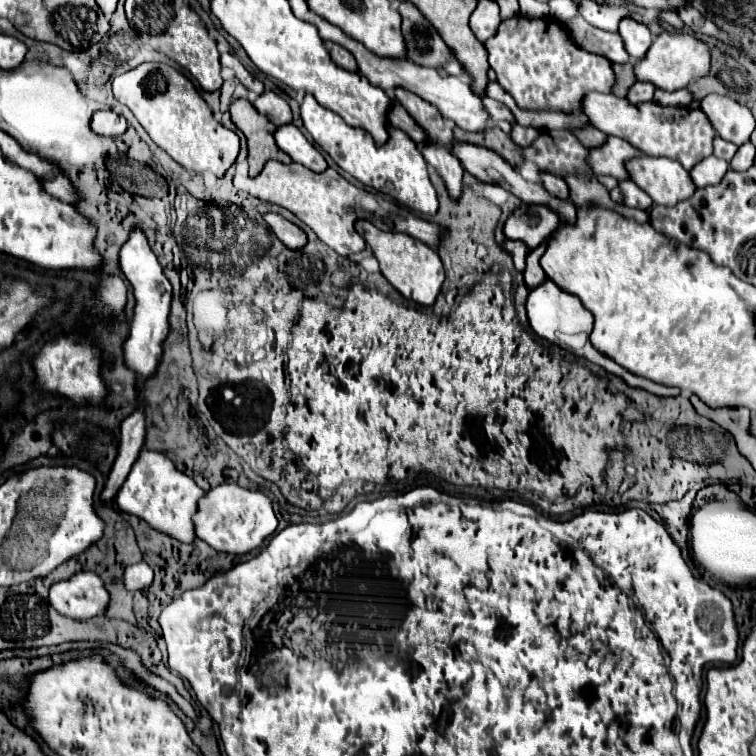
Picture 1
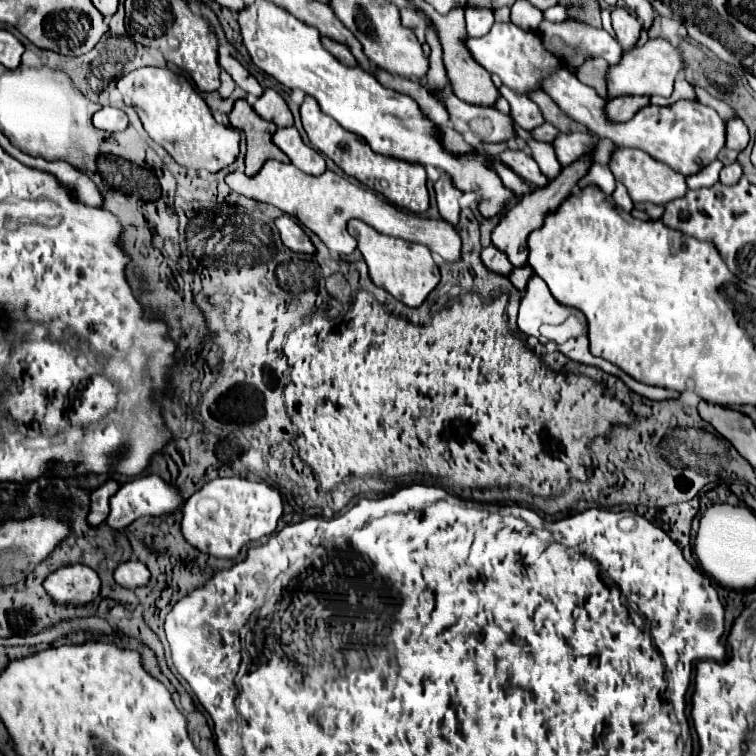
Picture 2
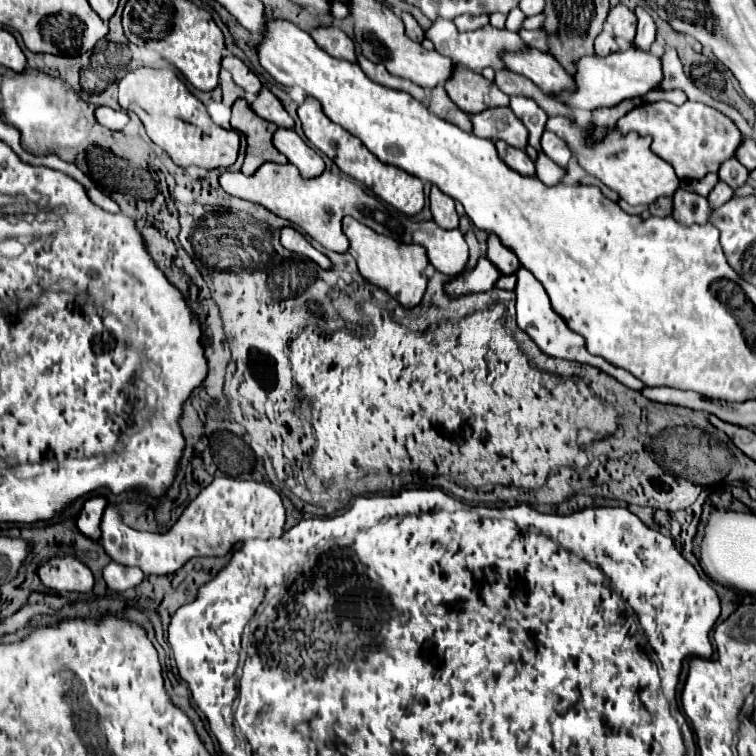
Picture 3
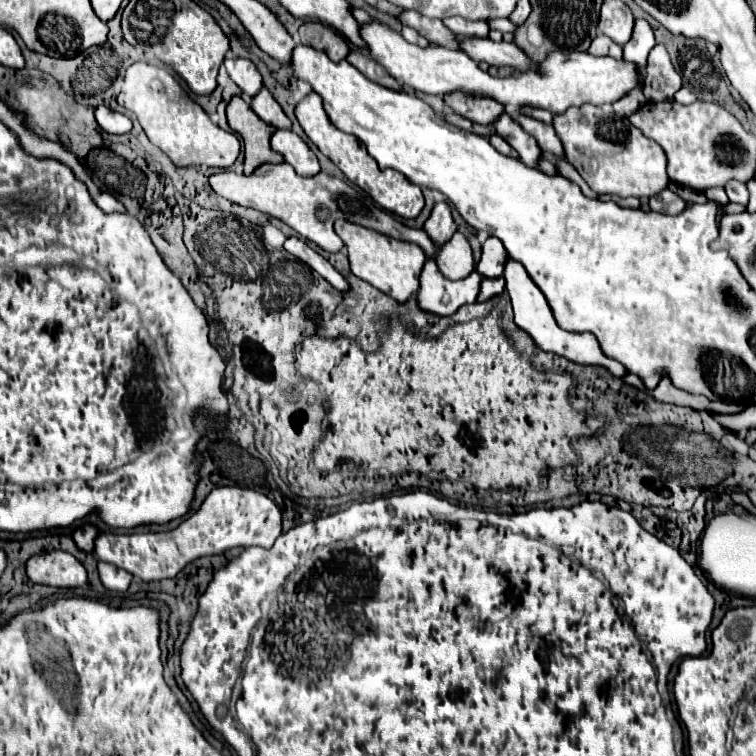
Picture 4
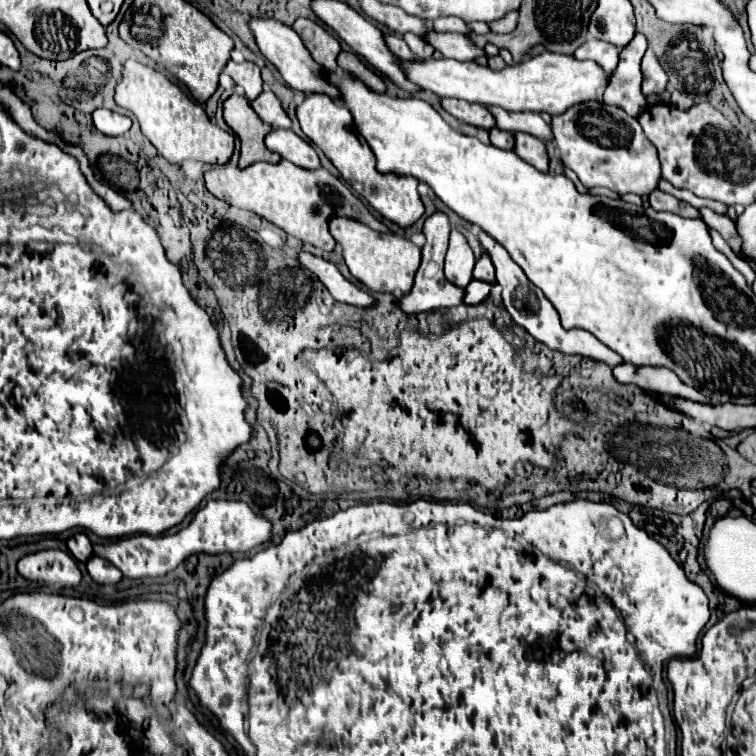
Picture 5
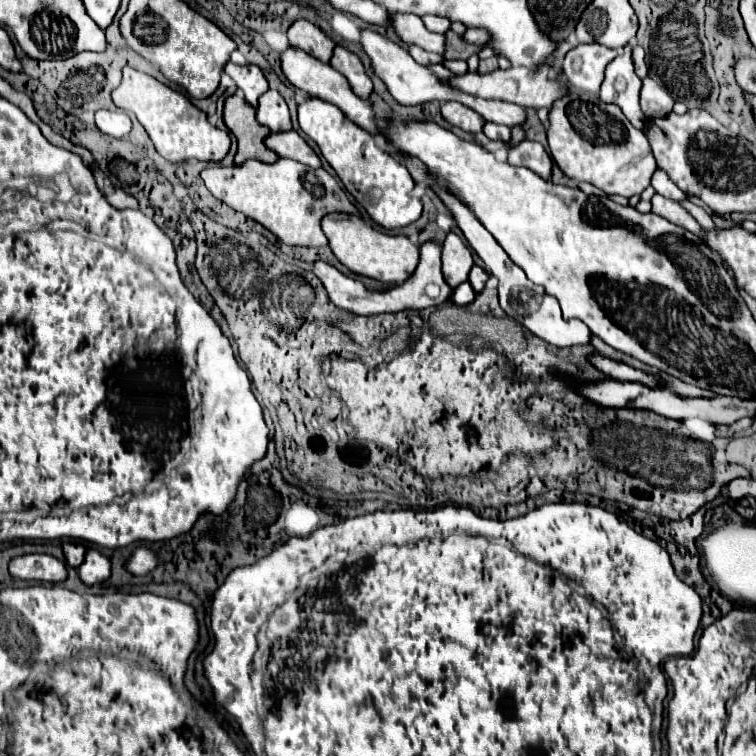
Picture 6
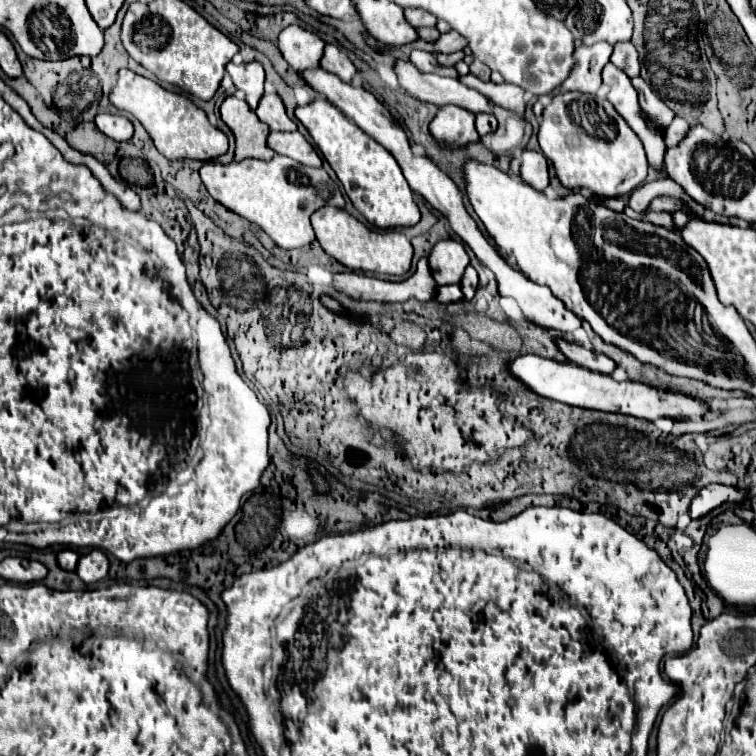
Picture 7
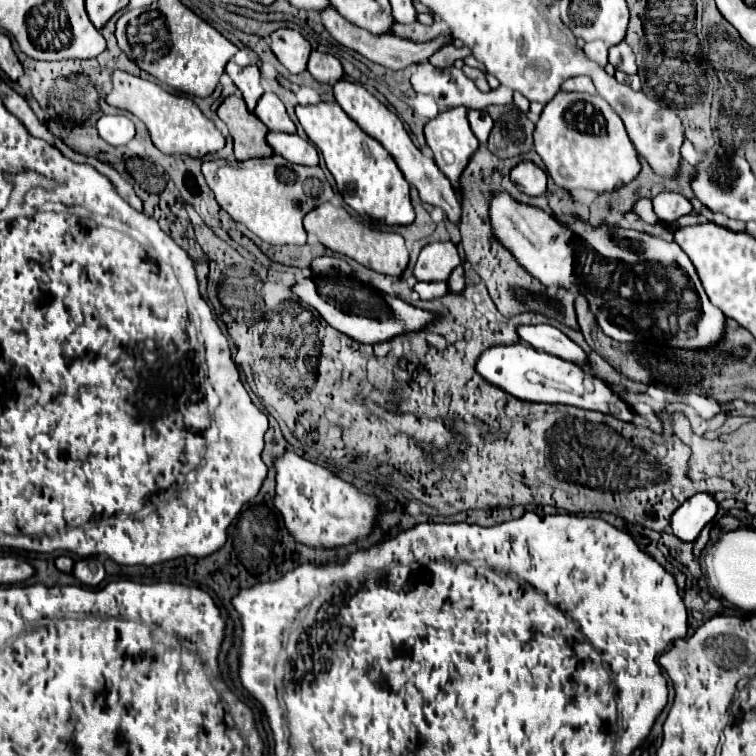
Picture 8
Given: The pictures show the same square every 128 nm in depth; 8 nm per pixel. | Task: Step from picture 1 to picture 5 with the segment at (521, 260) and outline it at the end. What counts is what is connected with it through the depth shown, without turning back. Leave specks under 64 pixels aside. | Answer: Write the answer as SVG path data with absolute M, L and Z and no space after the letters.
M436 210L426 222L424 222L424 236L426 244L421 248L421 263L414 277L414 288L410 294L404 294L400 298L400 306L408 314L418 314L418 312L432 312L432 310L444 310L444 308L454 308L462 304L464 288L458 288L456 284L450 284L444 278L444 254L448 248L448 236L450 236L450 220L444 212Z

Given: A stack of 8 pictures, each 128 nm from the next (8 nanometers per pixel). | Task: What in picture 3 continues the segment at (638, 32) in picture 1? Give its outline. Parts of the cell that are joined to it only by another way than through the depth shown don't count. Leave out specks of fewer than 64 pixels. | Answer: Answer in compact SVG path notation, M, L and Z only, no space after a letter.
M622 4L610 8L606 22L612 28L616 38L622 38L628 42L634 40L634 36L636 36L636 14L630 8L626 8Z

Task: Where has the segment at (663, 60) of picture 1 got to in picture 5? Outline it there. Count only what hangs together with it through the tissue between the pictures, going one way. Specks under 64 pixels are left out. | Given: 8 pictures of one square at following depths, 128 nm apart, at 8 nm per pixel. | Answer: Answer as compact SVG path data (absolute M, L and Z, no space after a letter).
M542 52L524 60L522 64L506 66L504 70L490 70L474 60L458 62L450 58L426 58L426 60L400 60L406 78L422 90L430 90L438 96L458 98L466 102L478 102L484 106L502 106L508 112L548 112L562 114L574 104L586 100L598 100L598 90L606 88L610 74L602 72L592 60L576 60L574 56Z

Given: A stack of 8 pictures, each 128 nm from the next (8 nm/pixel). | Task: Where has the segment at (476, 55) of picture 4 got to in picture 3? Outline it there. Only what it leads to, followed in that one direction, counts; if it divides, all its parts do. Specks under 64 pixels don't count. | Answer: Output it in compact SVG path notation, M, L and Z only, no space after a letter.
M528 48L524 52L506 54L506 66L532 80L544 94L558 96L560 92L574 92L574 78L546 52Z

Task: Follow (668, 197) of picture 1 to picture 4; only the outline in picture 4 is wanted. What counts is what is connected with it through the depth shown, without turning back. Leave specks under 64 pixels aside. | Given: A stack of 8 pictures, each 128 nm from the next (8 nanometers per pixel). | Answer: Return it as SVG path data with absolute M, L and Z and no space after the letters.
M610 106L570 108L564 114L556 114L552 126L564 146L566 160L580 172L596 194L650 198L662 192L670 182L664 150L626 118L616 116Z

